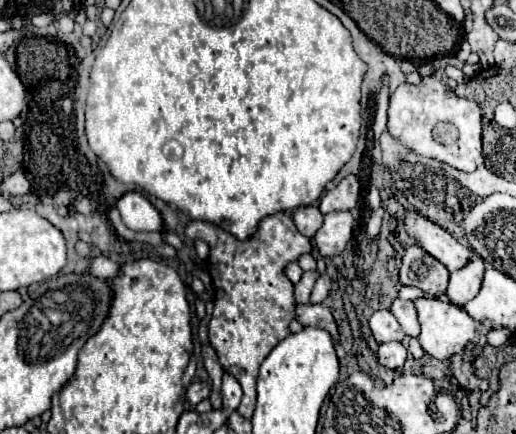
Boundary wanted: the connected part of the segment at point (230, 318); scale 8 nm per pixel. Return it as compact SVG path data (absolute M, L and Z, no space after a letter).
M285 212L263 218L257 232L247 240L237 240L227 230L213 222L193 220L185 232L191 240L205 240L209 244L207 268L215 284L215 308L209 320L209 340L217 352L217 358L225 372L233 374L241 388L243 398L237 412L243 418L251 418L255 410L255 380L265 356L283 340L289 330L289 322L295 318L293 284L283 274L285 264L291 258L299 258L303 250L311 250L311 240L299 234L293 218Z

